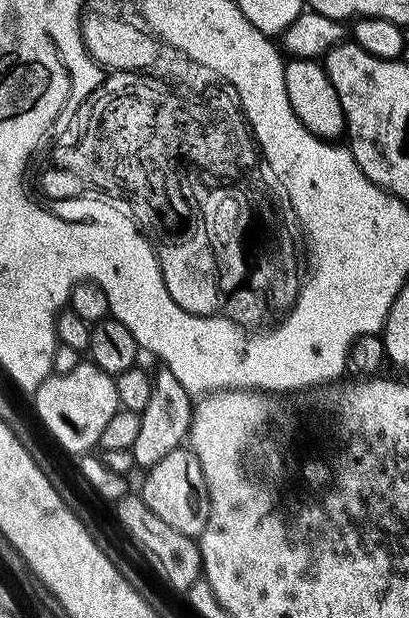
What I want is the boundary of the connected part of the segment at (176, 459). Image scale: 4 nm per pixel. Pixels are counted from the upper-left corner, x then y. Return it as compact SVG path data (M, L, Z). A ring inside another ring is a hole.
M181 447L170 451L170 455L158 459L158 463L151 465L145 473L148 474L144 477L144 486L138 489L138 493L143 497L146 507L150 507L150 511L160 516L169 527L174 527L174 531L199 538L210 515L210 503L206 475L202 475L202 467L191 448Z

